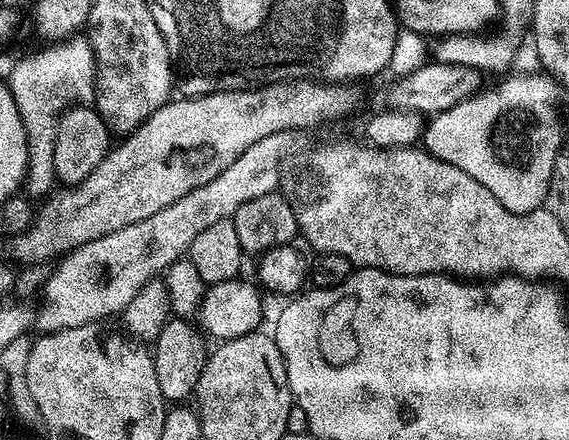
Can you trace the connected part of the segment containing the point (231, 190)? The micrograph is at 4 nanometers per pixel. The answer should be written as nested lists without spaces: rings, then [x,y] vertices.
[[[283,130],[274,132],[258,144],[250,144],[246,152],[230,164],[210,184],[202,184],[202,188],[194,188],[194,192],[186,192],[182,200],[174,200],[170,208],[162,208],[162,212],[154,212],[150,220],[138,220],[138,224],[130,224],[126,228],[118,228],[118,232],[110,232],[110,236],[102,236],[98,240],[90,240],[82,244],[76,250],[70,250],[59,259],[60,264],[56,271],[48,278],[44,286],[44,310],[42,318],[49,331],[65,330],[66,328],[78,328],[100,324],[103,318],[112,318],[123,315],[124,309],[138,296],[143,286],[153,280],[159,279],[170,264],[174,264],[179,258],[187,255],[188,249],[194,244],[198,232],[206,232],[210,224],[218,224],[218,220],[231,218],[246,200],[258,200],[258,196],[277,193],[280,182],[280,165],[295,152],[300,146],[301,135],[299,133]]]

